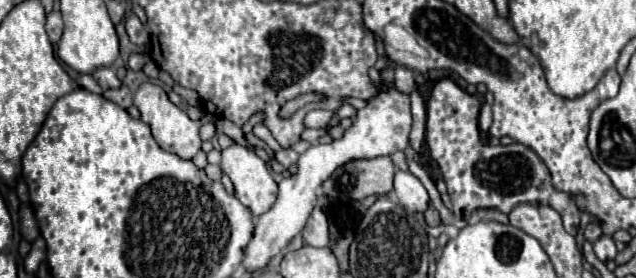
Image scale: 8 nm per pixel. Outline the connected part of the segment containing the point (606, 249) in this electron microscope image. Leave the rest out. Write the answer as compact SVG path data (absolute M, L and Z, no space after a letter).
M601 236L601 238L593 244L593 248L595 248L595 254L597 254L597 258L599 258L601 262L613 260L615 254L617 254L617 248L615 248L615 242L613 242L611 236Z

